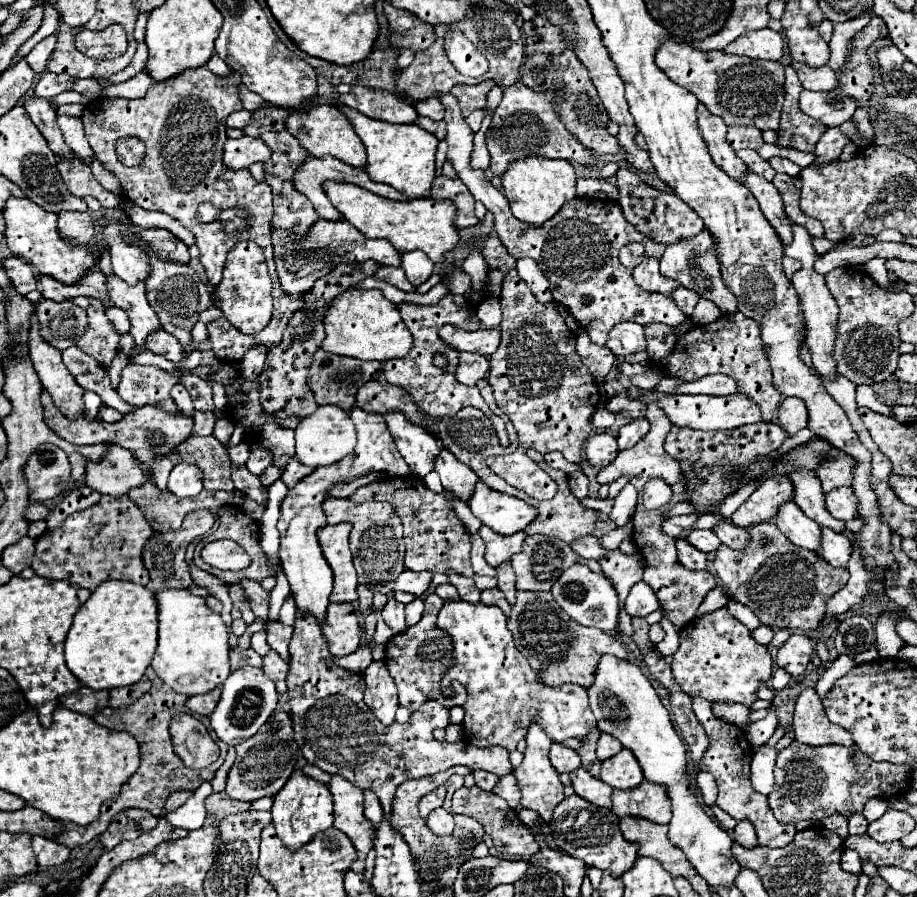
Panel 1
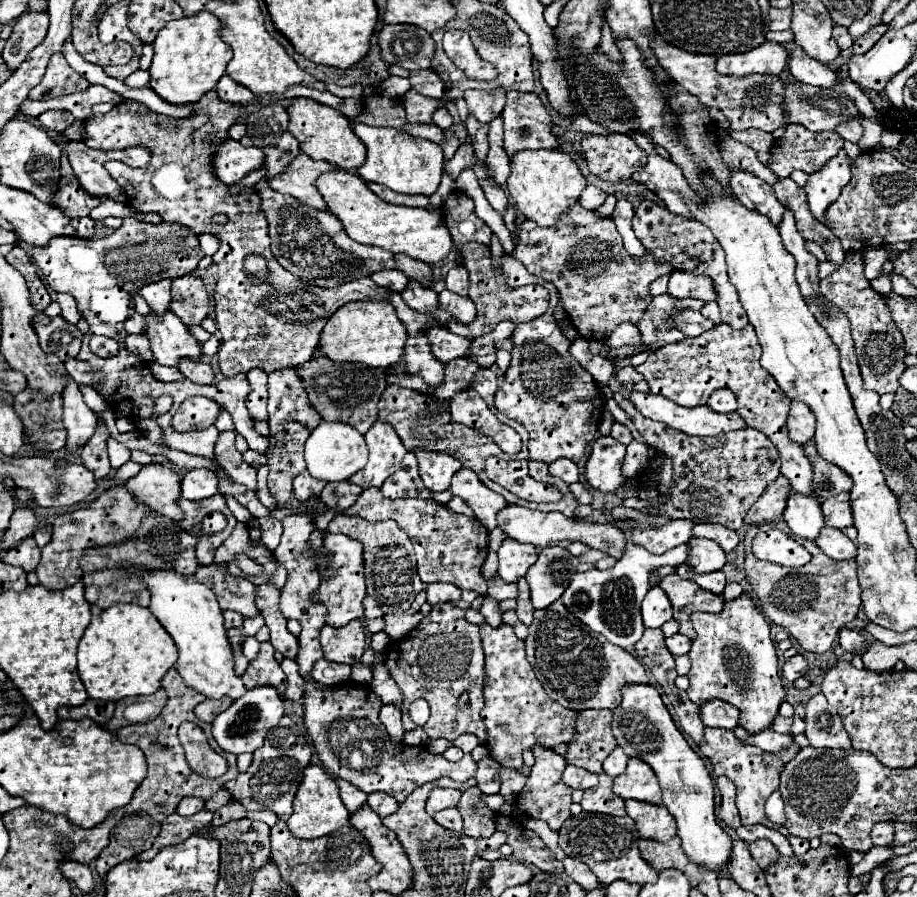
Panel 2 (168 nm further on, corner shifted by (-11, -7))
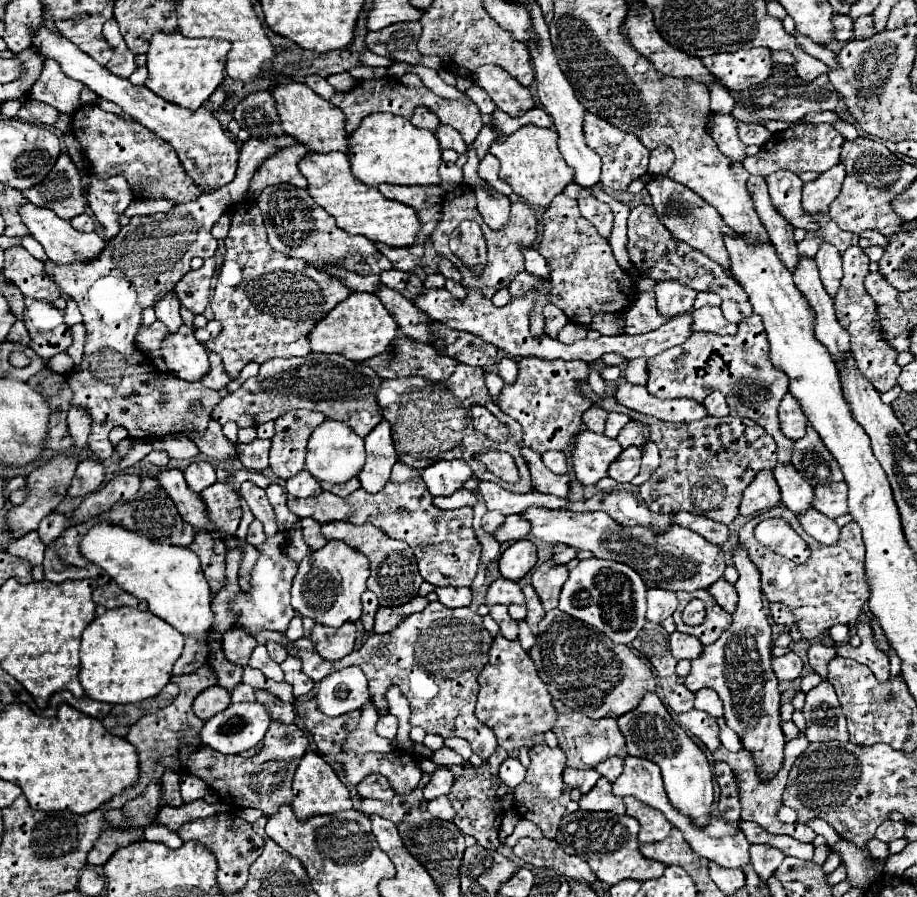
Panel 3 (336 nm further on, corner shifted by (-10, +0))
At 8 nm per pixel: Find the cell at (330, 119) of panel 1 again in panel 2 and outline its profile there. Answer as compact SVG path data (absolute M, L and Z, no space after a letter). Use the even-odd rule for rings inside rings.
M295 98L287 106L287 114L289 114L289 132L297 138L301 150L307 156L331 162L335 168L343 168L349 172L357 170L365 162L365 144L353 134L349 120L339 110L319 104L311 98Z

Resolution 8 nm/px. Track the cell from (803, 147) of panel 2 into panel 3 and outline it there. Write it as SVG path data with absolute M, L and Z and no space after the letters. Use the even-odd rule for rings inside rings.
M800 123L800 125L788 127L786 131L780 131L774 139L770 139L766 145L762 145L758 155L746 157L746 161L742 165L746 167L748 173L760 175L760 177L768 177L770 173L774 173L778 169L788 169L794 173L800 173L800 171L822 173L838 163L842 143L844 143L844 137L830 123L818 123L818 125Z

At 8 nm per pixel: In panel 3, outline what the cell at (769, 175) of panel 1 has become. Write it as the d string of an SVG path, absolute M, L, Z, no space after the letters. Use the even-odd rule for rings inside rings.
M732 115L710 117L710 137L718 143L718 149L732 161L746 159L746 145L738 139L738 121Z

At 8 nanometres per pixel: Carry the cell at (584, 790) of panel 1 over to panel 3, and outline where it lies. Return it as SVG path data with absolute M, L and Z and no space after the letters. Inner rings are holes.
M600 777L598 783L582 795L582 799L578 801L580 803L580 809L584 811L614 811L618 815L624 815L624 801L622 797L616 797L612 795L612 783L606 779L606 777Z

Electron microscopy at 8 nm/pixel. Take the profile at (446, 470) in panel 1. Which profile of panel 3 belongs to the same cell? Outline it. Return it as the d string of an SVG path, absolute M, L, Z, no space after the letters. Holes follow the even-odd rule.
M478 481L478 489L486 501L488 511L500 511L502 515L512 515L512 513L522 513L522 509L528 507L560 507L564 509L568 505L568 499L560 499L554 495L544 495L544 493L526 493L526 495L516 495L506 489L502 489L498 483L492 481Z

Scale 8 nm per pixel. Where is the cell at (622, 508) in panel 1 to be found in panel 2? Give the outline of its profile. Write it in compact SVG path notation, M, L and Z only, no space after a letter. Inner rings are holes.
M627 544L625 558L615 562L611 568L599 572L599 570L589 570L575 574L571 584L567 586L565 594L561 596L561 602L565 608L575 614L583 624L587 624L593 632L603 634L611 644L617 644L621 648L631 648L643 634L643 620L641 620L641 600L649 592L649 570L659 568L669 564L683 564L687 560L687 544L677 546L661 556L649 554L645 548L639 548L635 544Z

